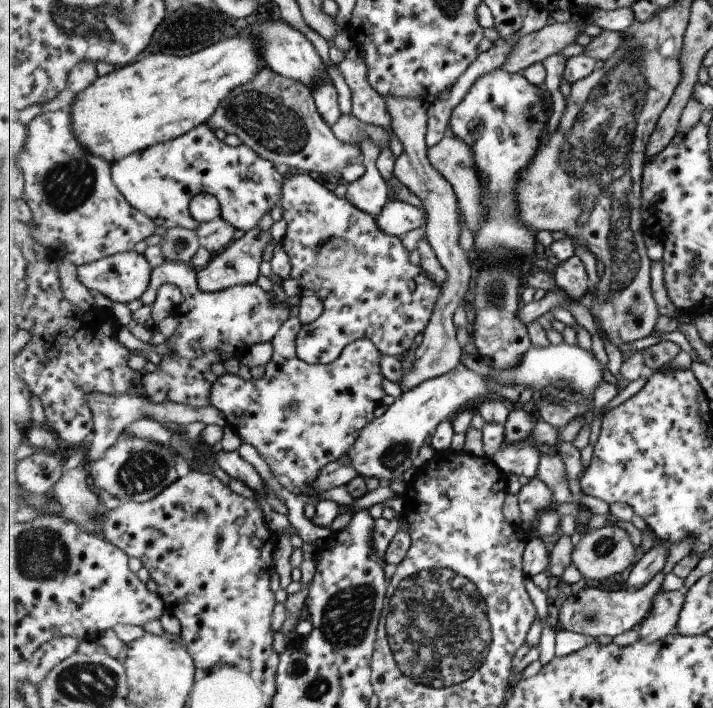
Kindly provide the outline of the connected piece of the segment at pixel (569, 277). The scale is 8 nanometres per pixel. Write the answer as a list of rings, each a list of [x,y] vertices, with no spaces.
[[[576,255],[560,262],[555,268],[555,282],[575,300],[586,300],[589,290],[589,276],[583,262]]]

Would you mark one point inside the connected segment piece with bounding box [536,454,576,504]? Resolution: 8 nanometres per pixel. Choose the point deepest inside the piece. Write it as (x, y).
(551, 468)

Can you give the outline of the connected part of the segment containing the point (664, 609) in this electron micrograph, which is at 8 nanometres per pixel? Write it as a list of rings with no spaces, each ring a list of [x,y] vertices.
[[[661,588],[653,600],[649,616],[639,626],[639,638],[653,643],[676,632],[685,601],[686,593],[683,590],[664,591]]]

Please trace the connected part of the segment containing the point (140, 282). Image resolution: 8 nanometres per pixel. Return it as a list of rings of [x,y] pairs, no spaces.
[[[137,250],[117,253],[94,263],[78,266],[78,268],[79,280],[89,290],[97,290],[111,301],[121,302],[125,305],[142,298],[145,291],[150,287],[154,274],[150,260],[147,260],[147,257]]]

